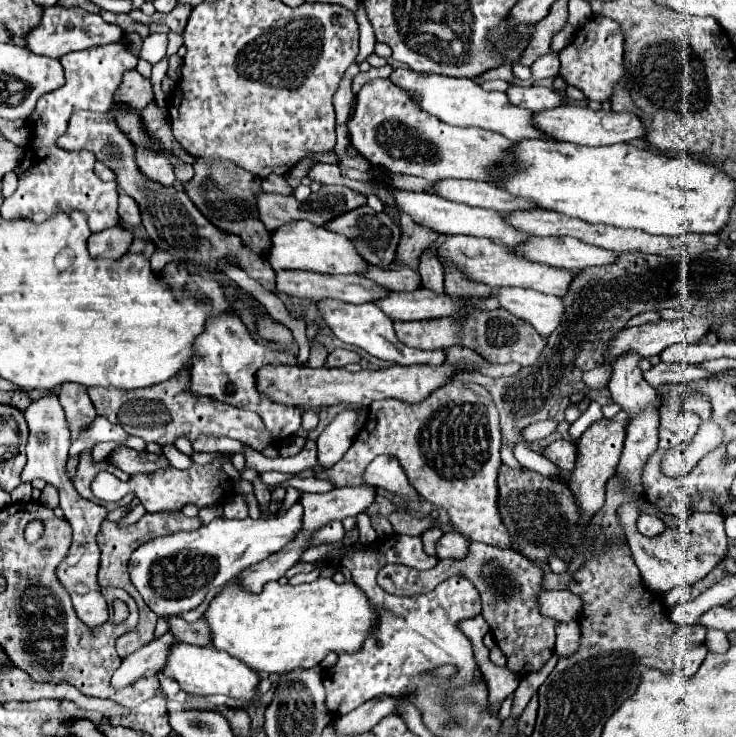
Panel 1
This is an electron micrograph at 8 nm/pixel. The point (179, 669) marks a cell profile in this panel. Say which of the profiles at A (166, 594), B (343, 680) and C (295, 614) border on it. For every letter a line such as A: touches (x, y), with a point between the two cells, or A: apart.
A: apart
B: apart
C: touches (235, 658)

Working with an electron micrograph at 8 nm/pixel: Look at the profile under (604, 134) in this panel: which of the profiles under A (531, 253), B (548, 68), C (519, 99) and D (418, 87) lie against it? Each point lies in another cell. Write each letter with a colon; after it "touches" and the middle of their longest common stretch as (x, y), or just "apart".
A: apart
B: apart
C: touches (550, 108)
D: touches (540, 128)

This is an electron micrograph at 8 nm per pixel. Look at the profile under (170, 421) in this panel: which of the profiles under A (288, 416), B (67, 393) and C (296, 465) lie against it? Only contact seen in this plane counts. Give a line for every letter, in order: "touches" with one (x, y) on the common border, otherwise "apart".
A: touches (229, 404)
B: touches (91, 402)
C: touches (230, 438)

